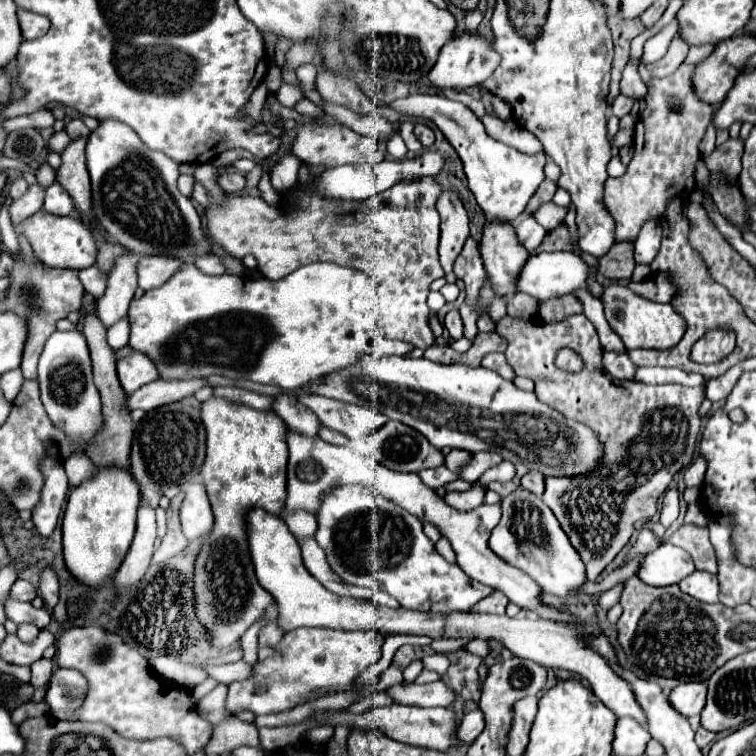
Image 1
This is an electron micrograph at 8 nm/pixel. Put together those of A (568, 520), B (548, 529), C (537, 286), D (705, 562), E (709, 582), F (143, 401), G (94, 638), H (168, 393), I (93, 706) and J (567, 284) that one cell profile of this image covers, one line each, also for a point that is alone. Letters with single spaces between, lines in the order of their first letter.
A
B
C J
D
E
F H
G I

